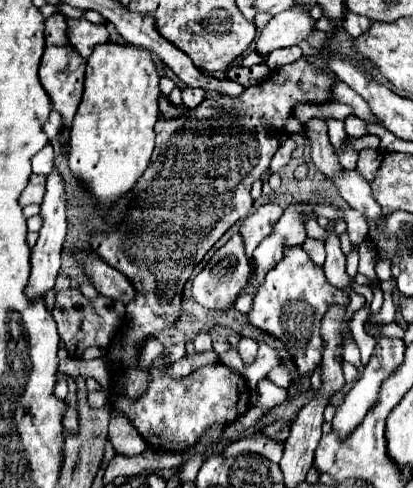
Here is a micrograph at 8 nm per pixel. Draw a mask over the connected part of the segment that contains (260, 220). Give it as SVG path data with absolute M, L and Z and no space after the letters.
M260 205L252 215L248 215L242 225L240 225L240 235L244 237L244 245L246 245L246 253L252 259L252 251L260 245L262 239L268 237L268 233L272 233L276 219L280 219L282 209L278 205Z

